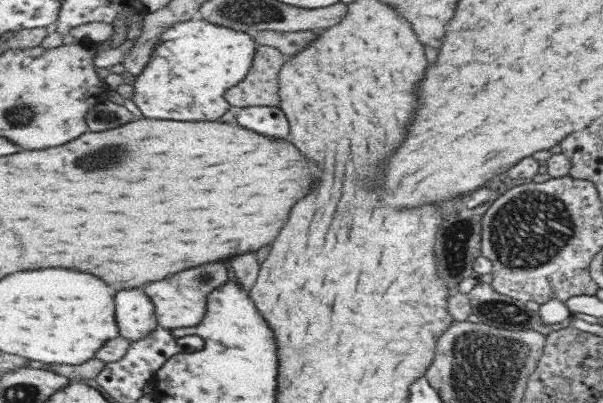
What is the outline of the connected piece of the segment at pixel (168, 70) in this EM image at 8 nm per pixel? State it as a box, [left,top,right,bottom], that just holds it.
[131,20,259,121]

